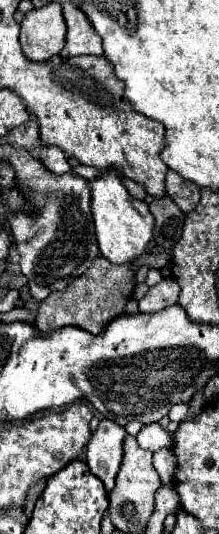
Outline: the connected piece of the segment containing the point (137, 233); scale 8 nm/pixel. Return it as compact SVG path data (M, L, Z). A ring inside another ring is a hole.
M109 169L101 179L89 181L89 185L93 195L91 207L93 207L93 221L95 221L95 235L97 235L101 255L115 265L123 265L139 259L153 237L153 215L147 203L127 193L115 169Z

